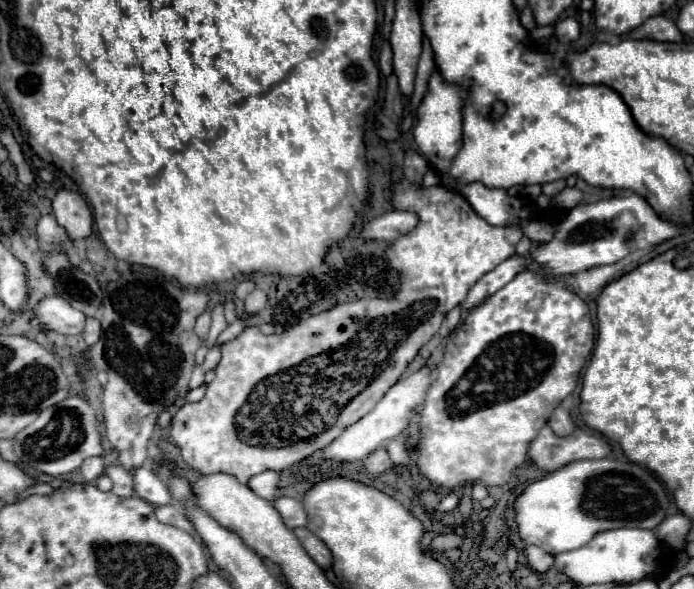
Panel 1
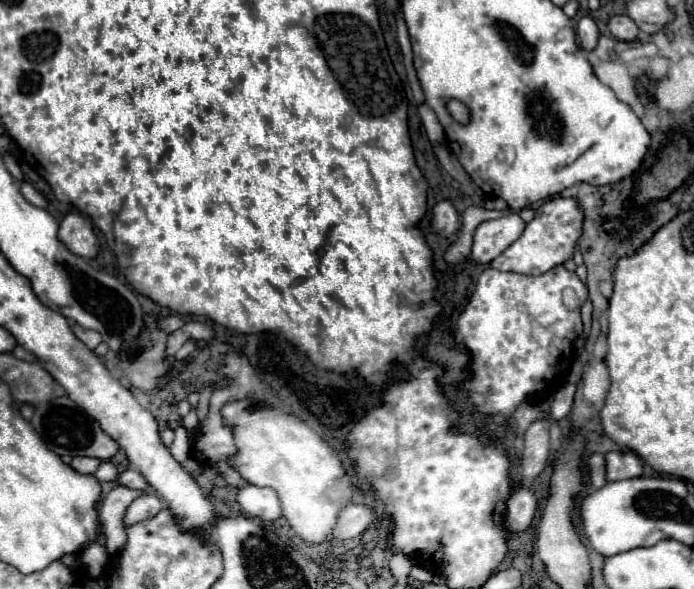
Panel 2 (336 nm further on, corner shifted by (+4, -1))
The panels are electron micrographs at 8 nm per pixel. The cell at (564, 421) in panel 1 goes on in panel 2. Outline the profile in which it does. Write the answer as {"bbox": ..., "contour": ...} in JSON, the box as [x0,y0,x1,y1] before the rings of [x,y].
{"bbox":[587,454,607,488],"contour":[[[603,454],[589,456],[587,468],[589,468],[589,474],[591,474],[591,486],[593,488],[605,486],[605,482],[607,482],[607,478],[605,478],[605,456]]]}

